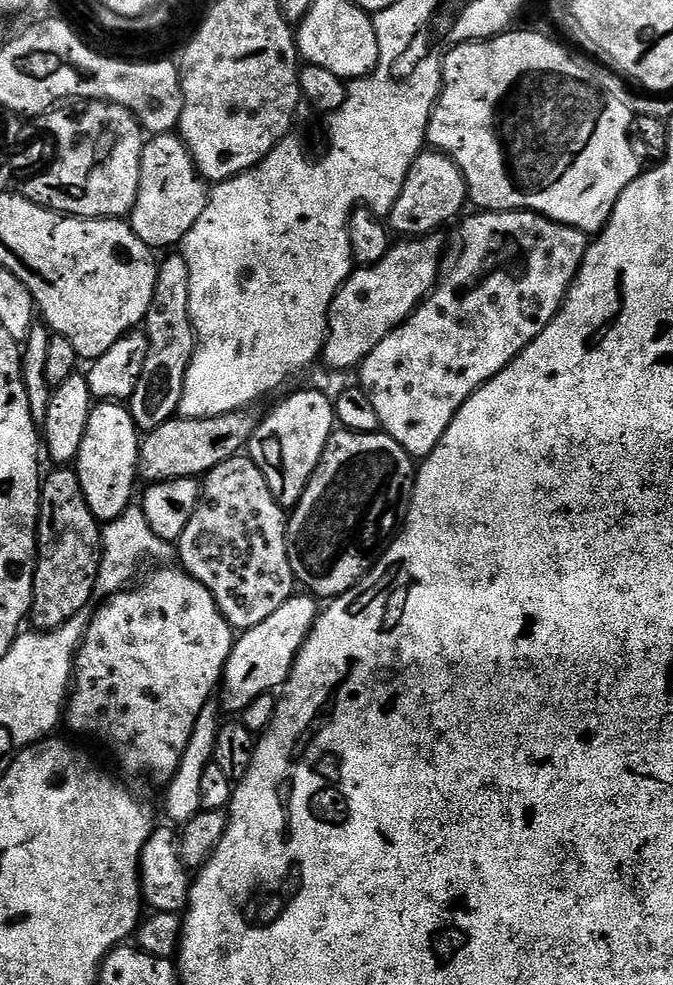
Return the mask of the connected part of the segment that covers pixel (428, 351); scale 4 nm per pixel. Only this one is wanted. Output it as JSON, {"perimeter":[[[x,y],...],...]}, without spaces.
{"perimeter":[[[480,210],[475,214],[477,216],[470,217],[461,226],[460,233],[456,236],[456,248],[460,253],[453,258],[452,265],[449,268],[447,265],[443,269],[432,295],[412,313],[407,322],[401,324],[390,334],[386,334],[386,338],[382,338],[382,342],[378,342],[378,346],[374,346],[374,350],[365,358],[364,363],[358,369],[358,375],[360,375],[359,387],[363,388],[366,398],[370,398],[370,402],[380,419],[380,428],[387,436],[394,438],[394,442],[402,445],[408,455],[413,458],[429,456],[434,450],[434,446],[438,446],[442,434],[446,434],[446,430],[458,414],[458,410],[462,410],[465,402],[487,380],[493,380],[525,346],[534,342],[534,338],[538,338],[538,334],[542,334],[542,330],[546,330],[546,326],[550,326],[550,322],[559,314],[560,307],[563,306],[567,297],[568,287],[572,284],[576,271],[580,269],[580,263],[588,252],[589,233],[579,232],[577,228],[548,220],[538,212],[525,212],[523,210],[518,212],[485,212]]]}

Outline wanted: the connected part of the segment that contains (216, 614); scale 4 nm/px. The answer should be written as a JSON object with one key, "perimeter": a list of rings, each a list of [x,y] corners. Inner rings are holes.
{"perimeter":[[[156,566],[156,569],[144,581],[141,579],[135,586],[129,586],[123,592],[116,592],[113,596],[107,597],[103,601],[104,605],[96,613],[94,611],[91,613],[88,628],[84,631],[84,641],[81,642],[80,648],[76,652],[72,682],[62,717],[63,723],[66,728],[68,724],[70,731],[77,732],[80,736],[89,736],[90,739],[105,744],[112,751],[113,758],[130,775],[140,776],[145,772],[154,783],[160,784],[160,786],[167,785],[178,770],[178,766],[182,762],[182,754],[186,754],[186,742],[190,742],[190,734],[194,734],[194,722],[198,722],[202,710],[209,707],[208,695],[211,692],[213,695],[217,691],[234,643],[234,629],[228,625],[226,618],[218,610],[210,590],[206,590],[206,586],[202,586],[202,582],[198,582],[183,568],[179,566],[164,567],[168,566]]]}

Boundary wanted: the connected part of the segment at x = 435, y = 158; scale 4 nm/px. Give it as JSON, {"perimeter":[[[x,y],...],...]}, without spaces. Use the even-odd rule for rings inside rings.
{"perimeter":[[[435,150],[420,153],[406,174],[402,194],[394,202],[390,213],[390,228],[400,238],[419,238],[435,233],[443,224],[448,224],[469,203],[468,183],[464,180],[462,170],[449,156]]]}

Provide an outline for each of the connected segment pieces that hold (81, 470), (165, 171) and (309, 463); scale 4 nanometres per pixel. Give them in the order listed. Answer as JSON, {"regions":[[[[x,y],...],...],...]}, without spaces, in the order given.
{"regions":[[[[100,402],[93,407],[86,434],[82,438],[82,446],[78,450],[74,461],[74,471],[78,474],[78,482],[82,482],[82,494],[86,498],[86,506],[96,515],[101,522],[117,520],[124,511],[133,503],[132,491],[138,485],[138,454],[142,433],[137,428],[131,411],[120,402]]],[[[156,134],[144,145],[138,198],[130,213],[130,223],[138,239],[153,250],[179,245],[184,235],[202,218],[210,195],[209,185],[192,162],[184,141],[176,134]]],[[[296,392],[293,396],[286,397],[268,417],[265,415],[254,430],[246,449],[247,455],[252,457],[258,470],[262,470],[262,478],[266,478],[266,486],[270,486],[270,494],[274,494],[274,498],[286,510],[295,508],[302,498],[337,424],[334,400],[331,395],[328,397],[324,392]]]]}

